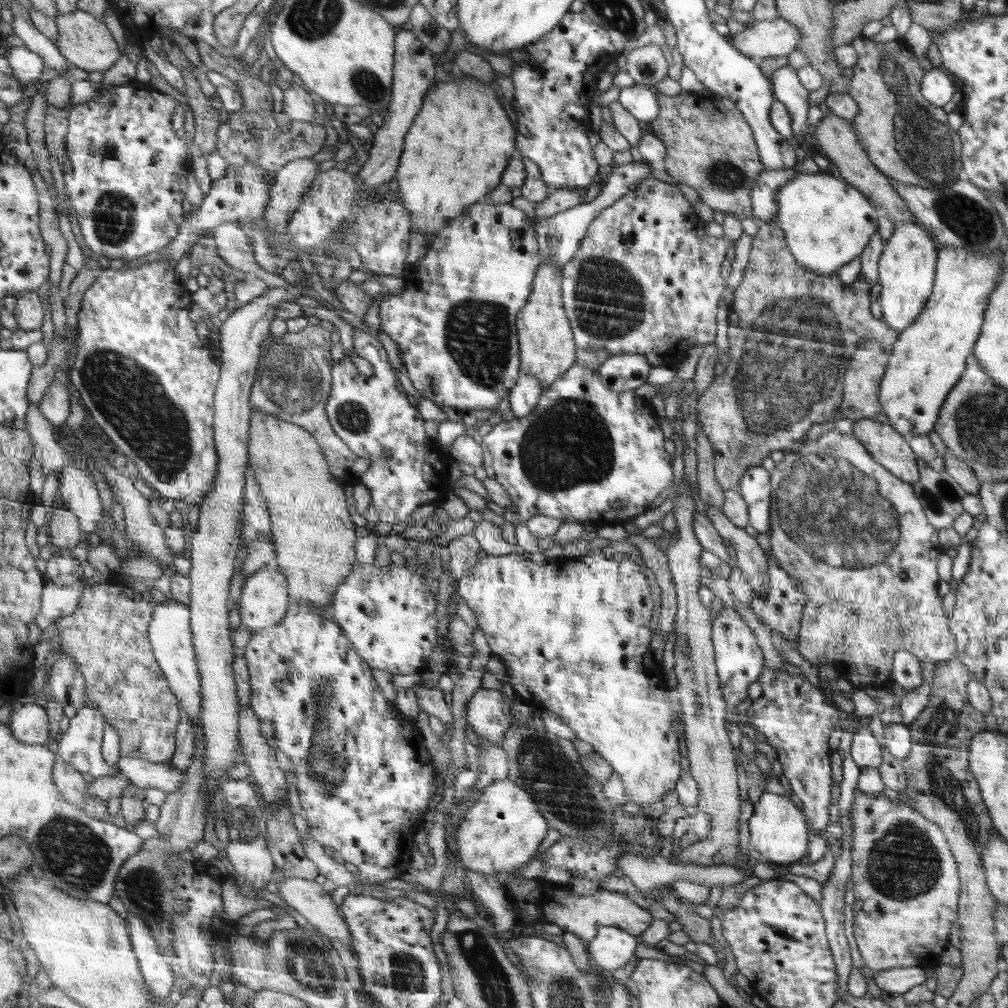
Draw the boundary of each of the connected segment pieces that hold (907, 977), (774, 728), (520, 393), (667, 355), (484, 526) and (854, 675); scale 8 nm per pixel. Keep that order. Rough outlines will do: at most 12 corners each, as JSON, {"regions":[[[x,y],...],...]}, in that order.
{"regions":[[[892,968],[873,974],[886,992],[904,994],[928,980],[928,969]],[[768,667],[749,723],[775,748],[810,830],[806,866],[829,843],[828,734],[824,692]],[[523,374],[510,391],[515,417],[528,416],[540,400],[542,384]],[[646,177],[562,268],[577,348],[677,369],[714,342],[720,266]],[[482,519],[473,535],[483,555],[524,554],[502,537],[501,526]],[[825,430],[772,474],[797,650],[854,688],[957,654],[912,483]]]}

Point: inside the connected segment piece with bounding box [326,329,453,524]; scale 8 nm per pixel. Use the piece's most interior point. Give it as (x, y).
(368, 413)

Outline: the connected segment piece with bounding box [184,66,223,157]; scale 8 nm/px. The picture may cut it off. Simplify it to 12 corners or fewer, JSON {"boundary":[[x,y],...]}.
{"boundary":[[192,66],[184,71],[197,123],[194,142],[217,151],[223,120]]}

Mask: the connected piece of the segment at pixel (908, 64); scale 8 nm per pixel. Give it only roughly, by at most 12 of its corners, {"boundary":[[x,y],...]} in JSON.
{"boundary":[[859,36],[848,95],[887,177],[948,188],[961,138],[902,40]]}

